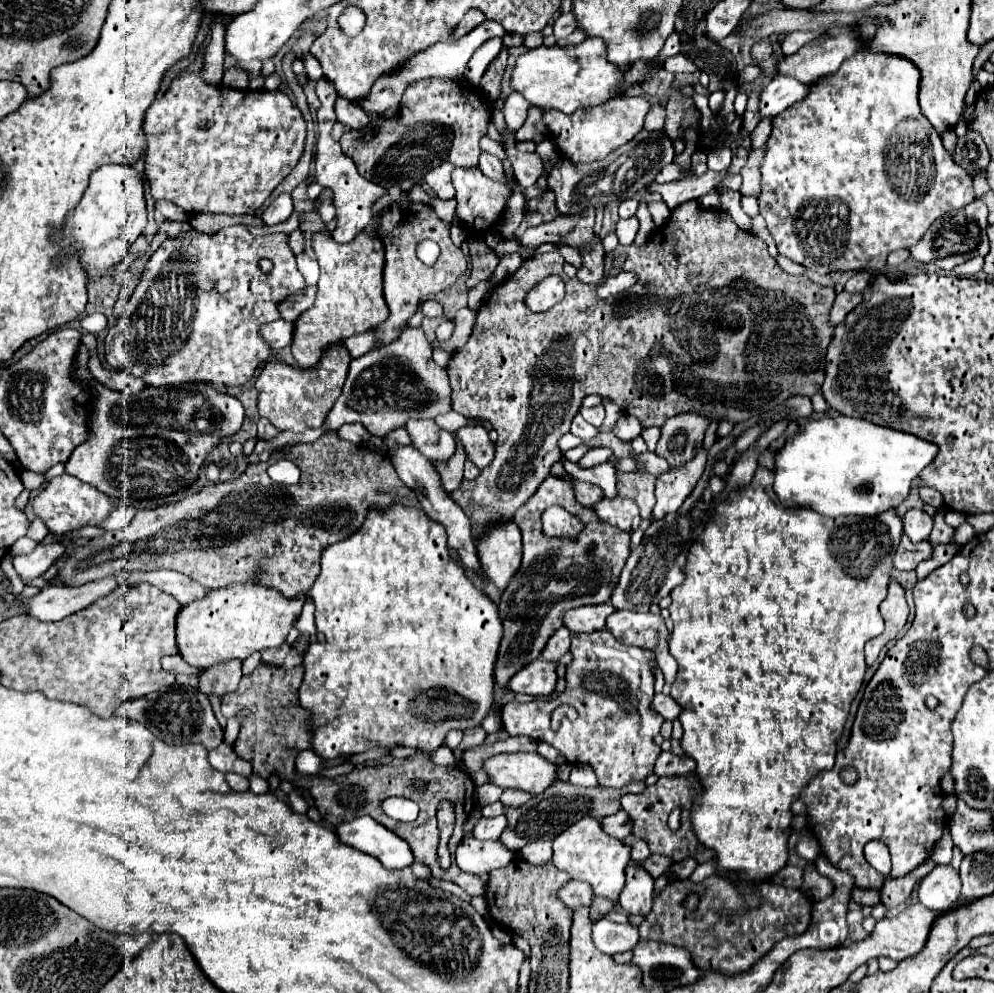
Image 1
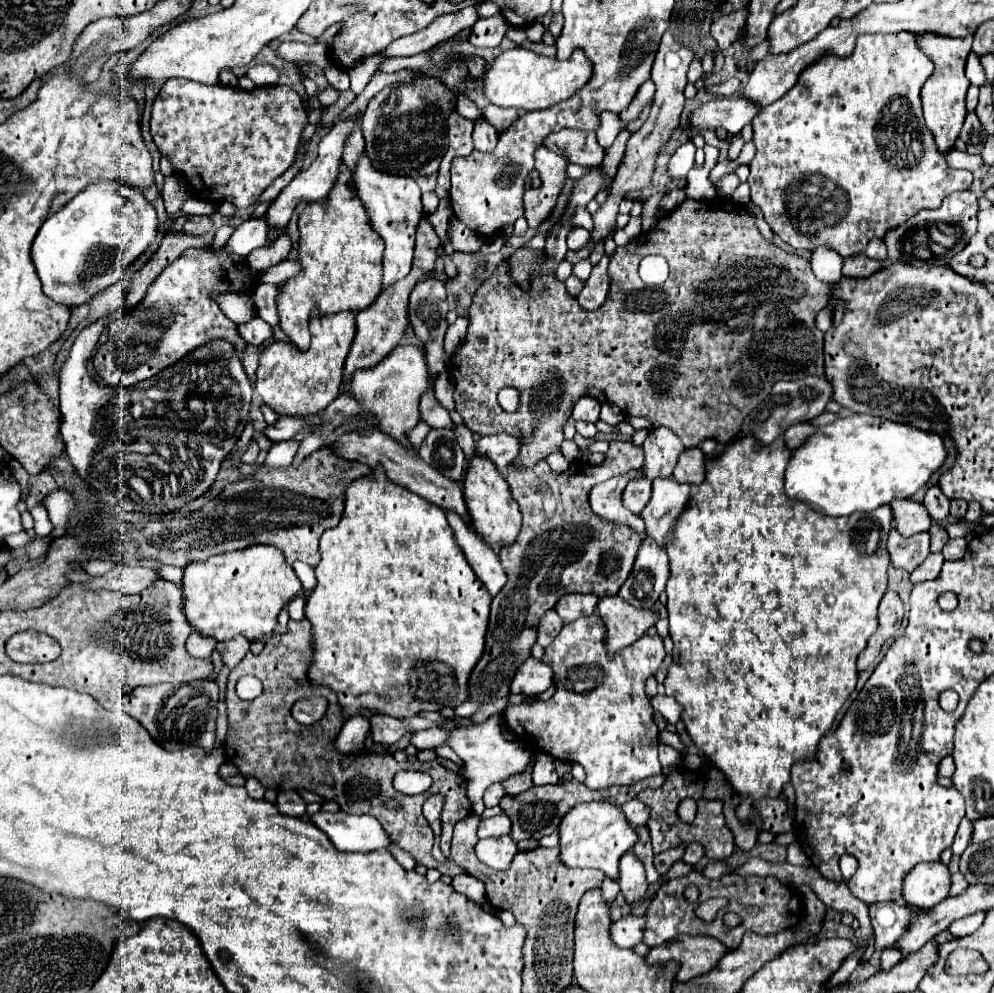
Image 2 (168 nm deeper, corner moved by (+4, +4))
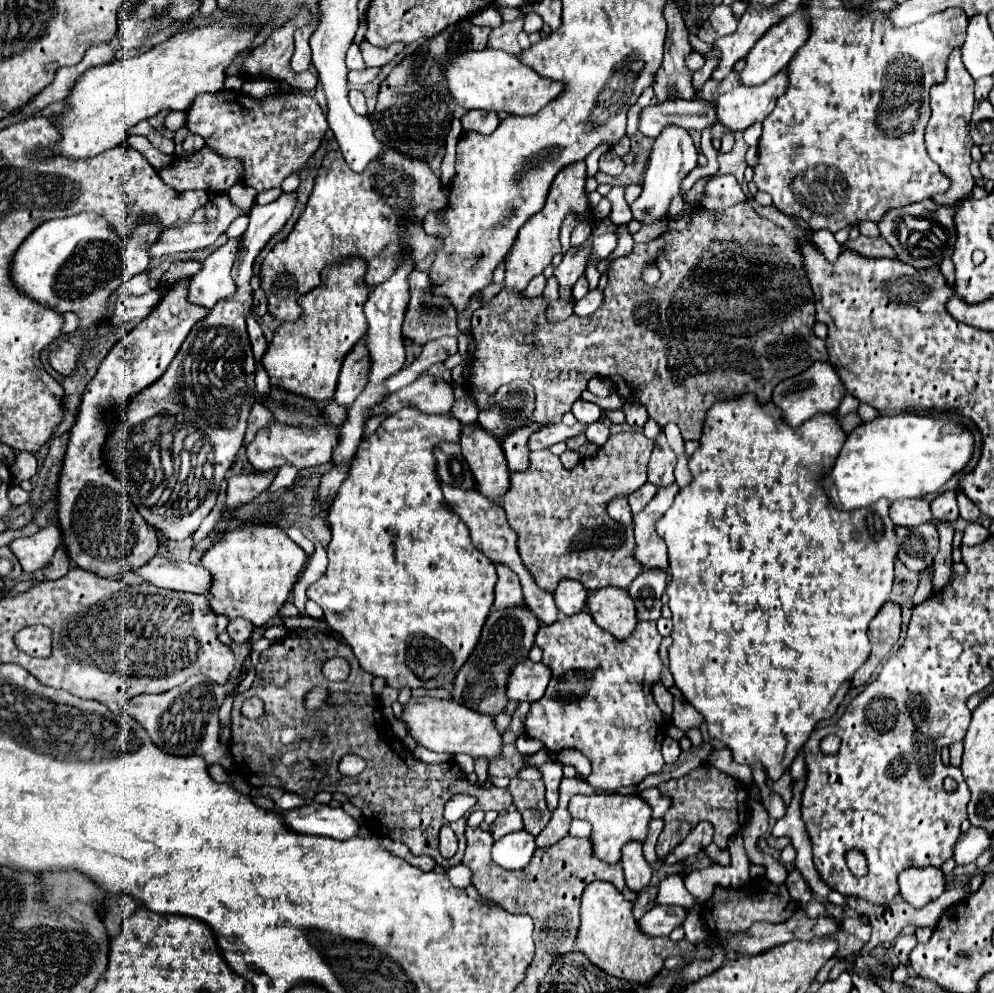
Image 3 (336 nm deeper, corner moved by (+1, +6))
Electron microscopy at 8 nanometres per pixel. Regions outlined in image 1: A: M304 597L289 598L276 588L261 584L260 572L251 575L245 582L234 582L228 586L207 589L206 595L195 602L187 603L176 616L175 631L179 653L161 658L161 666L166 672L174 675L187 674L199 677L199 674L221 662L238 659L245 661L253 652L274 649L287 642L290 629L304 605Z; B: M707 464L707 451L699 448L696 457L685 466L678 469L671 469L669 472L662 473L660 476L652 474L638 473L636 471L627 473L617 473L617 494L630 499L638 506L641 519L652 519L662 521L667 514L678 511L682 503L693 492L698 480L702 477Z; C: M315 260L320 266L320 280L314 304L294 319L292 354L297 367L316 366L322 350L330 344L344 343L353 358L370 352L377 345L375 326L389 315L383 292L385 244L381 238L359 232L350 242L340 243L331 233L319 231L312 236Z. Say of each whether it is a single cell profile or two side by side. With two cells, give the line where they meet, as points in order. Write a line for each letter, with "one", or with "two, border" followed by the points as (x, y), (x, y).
A: two, border (179, 652), (188, 663), (203, 670)
B: two, border (657, 477), (654, 484), (655, 502), (651, 510), (651, 518)
C: two, border (372, 331), (369, 330), (352, 335), (344, 343)

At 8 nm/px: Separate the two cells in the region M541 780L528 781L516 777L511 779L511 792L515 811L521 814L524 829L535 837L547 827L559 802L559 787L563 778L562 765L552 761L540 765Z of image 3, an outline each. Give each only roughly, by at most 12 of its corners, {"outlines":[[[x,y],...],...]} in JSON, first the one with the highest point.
{"outlines":[[[559,761],[540,765],[549,812],[557,809],[563,778]],[[516,777],[508,792],[524,829],[537,837],[552,817],[542,779]]]}

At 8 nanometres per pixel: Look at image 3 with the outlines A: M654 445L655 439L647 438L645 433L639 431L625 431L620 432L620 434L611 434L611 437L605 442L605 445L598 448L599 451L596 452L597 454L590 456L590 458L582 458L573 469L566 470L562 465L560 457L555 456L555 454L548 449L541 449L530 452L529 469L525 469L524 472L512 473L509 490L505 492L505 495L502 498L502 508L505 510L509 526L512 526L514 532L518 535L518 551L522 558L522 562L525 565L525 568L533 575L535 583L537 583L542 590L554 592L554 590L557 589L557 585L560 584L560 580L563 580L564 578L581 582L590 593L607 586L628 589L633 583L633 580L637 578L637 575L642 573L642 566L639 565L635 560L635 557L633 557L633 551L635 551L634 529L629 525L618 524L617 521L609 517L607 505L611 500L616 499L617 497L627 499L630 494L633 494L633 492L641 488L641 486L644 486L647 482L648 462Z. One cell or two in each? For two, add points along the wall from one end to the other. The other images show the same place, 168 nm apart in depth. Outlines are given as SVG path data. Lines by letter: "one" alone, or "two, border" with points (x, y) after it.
A: one

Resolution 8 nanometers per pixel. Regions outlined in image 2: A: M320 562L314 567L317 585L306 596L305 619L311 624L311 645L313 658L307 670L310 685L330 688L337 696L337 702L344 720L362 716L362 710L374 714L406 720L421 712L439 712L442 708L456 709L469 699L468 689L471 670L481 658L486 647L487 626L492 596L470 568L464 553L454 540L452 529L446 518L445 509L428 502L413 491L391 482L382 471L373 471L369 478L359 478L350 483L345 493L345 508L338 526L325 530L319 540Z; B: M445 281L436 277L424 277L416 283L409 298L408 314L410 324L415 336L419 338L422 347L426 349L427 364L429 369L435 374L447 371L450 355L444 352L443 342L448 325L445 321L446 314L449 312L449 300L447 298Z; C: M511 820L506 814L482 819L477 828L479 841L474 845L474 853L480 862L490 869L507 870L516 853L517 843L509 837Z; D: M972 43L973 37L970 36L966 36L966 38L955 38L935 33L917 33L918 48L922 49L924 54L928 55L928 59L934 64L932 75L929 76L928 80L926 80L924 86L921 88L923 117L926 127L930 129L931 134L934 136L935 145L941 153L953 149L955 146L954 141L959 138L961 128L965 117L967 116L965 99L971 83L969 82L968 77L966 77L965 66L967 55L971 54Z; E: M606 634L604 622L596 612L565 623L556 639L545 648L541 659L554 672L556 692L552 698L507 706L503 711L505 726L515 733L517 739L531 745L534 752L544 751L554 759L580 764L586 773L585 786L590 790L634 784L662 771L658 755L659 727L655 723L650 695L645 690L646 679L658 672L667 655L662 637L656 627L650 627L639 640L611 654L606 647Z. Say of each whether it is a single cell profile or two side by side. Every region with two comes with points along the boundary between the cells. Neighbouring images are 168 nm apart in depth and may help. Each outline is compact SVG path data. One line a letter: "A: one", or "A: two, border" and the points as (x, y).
A: one
B: one
C: two, border (508, 835), (502, 834), (479, 839)
D: one
E: one

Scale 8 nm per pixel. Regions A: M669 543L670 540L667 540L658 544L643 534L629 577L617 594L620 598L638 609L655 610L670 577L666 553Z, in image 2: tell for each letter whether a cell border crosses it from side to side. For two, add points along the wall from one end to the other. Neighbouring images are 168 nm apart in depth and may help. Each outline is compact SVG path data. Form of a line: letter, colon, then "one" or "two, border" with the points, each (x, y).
A: one

